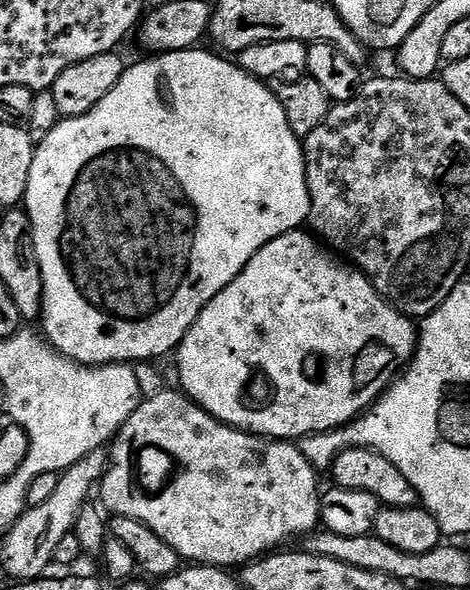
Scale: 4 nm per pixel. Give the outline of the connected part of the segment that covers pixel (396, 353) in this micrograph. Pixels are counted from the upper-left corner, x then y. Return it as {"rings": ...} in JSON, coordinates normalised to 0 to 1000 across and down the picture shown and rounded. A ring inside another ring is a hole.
{"rings":[[[647,388],[609,395],[564,415],[519,451],[515,463],[506,463],[506,469],[498,469],[498,476],[489,476],[489,483],[481,483],[481,490],[466,493],[434,519],[430,531],[417,539],[406,558],[394,564],[391,576],[383,580],[372,608],[377,607],[374,622],[383,627],[385,651],[381,649],[381,654],[391,668],[411,683],[421,685],[432,697],[443,697],[457,710],[468,712],[470,717],[551,737],[572,747],[636,747],[649,741],[670,741],[711,731],[717,724],[730,724],[747,717],[751,710],[772,703],[877,614],[877,605],[885,598],[889,561],[870,536],[857,534],[823,507],[804,498],[772,459],[738,444],[732,444],[734,447],[721,446],[713,436],[717,437],[704,424],[683,417]]]}

